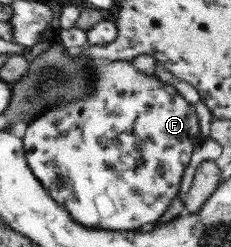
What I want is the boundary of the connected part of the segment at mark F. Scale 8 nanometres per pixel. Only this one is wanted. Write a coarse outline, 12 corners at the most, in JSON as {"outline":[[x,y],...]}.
{"outline":[[132,60],[28,122],[26,162],[78,224],[151,227],[204,141]]}

